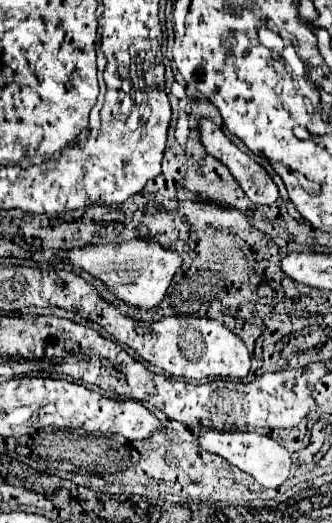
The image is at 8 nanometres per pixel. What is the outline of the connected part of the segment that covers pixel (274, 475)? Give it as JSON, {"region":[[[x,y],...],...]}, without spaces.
{"region":[[[201,431],[199,445],[207,451],[221,455],[223,459],[233,463],[241,471],[249,473],[259,485],[267,489],[277,489],[289,477],[289,469],[291,469],[289,453],[269,437],[257,435],[251,431],[233,431],[233,433],[231,431]]]}

